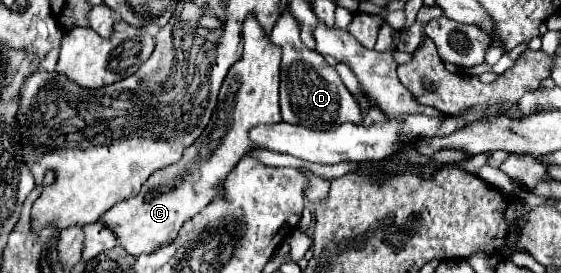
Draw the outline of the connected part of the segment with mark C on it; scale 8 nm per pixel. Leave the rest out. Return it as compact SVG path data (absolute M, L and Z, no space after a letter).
M250 16L244 24L244 56L238 60L218 96L216 110L210 118L210 126L200 134L200 138L188 146L182 158L168 168L154 172L142 186L140 194L118 202L100 220L116 234L118 242L132 256L152 254L164 244L172 244L188 218L194 218L204 206L220 196L222 184L232 168L250 154L256 146L250 142L248 132L260 124L278 124L282 120L278 106L278 84L280 84L280 56L282 50L274 46L262 26Z

